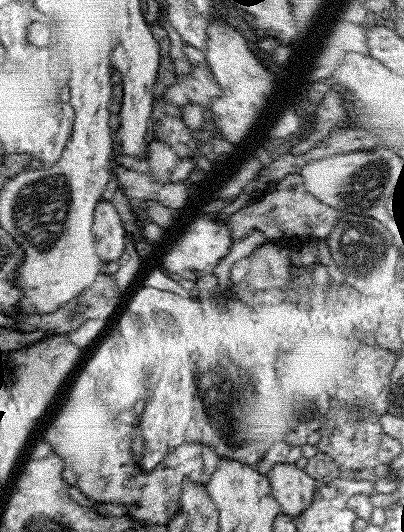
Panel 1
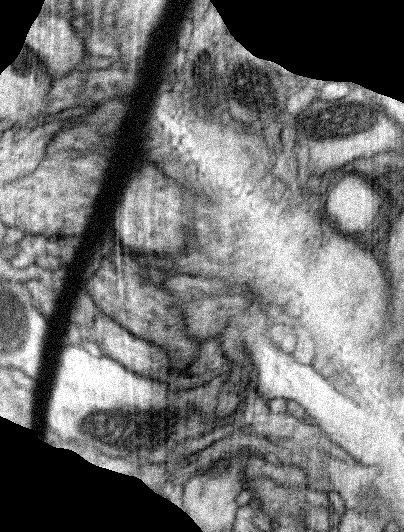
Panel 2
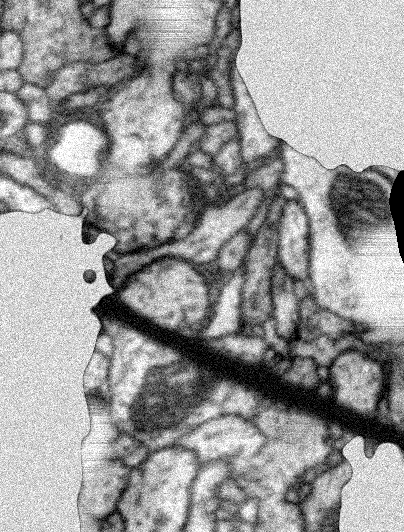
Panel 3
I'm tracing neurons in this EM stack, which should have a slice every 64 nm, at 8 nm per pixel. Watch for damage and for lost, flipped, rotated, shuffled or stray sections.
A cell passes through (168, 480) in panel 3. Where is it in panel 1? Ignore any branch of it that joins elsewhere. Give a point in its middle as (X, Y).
(247, 514)

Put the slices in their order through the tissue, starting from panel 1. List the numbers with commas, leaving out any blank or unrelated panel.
1, 3, 2

